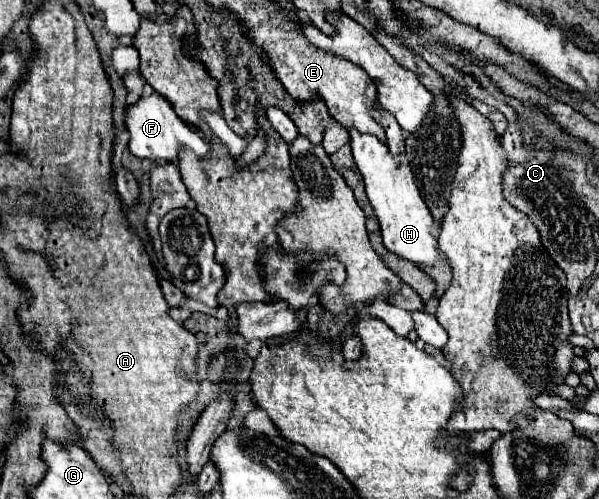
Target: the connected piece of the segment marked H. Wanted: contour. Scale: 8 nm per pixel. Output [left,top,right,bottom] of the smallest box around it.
[350,107,448,267]

